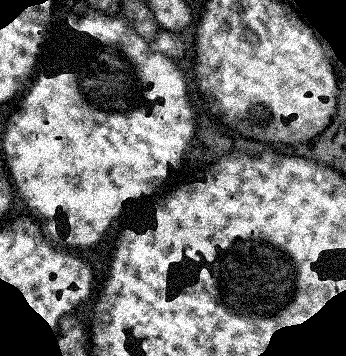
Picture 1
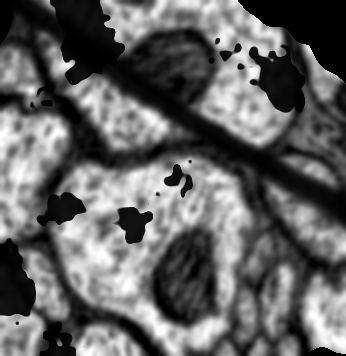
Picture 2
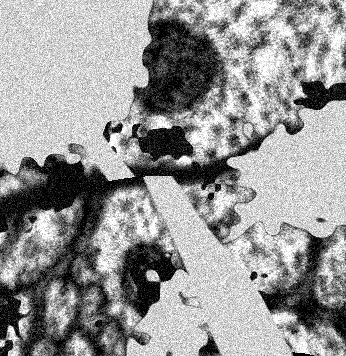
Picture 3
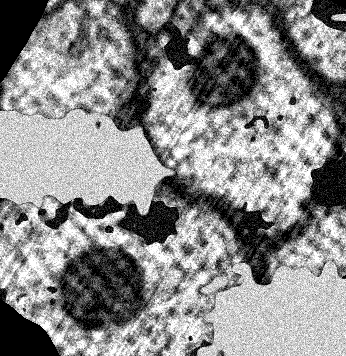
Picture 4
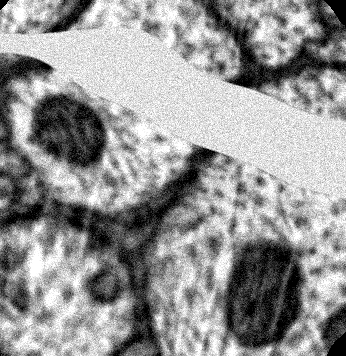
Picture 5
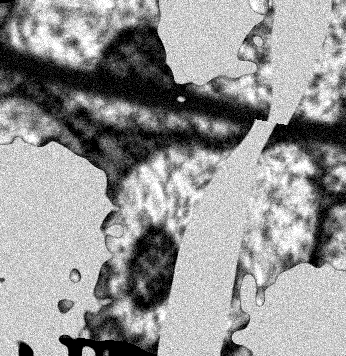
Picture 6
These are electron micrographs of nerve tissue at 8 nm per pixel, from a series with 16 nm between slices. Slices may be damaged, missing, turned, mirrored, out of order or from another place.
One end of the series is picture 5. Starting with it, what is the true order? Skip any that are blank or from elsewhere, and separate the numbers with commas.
5, 2, 3, 4, 1, 6

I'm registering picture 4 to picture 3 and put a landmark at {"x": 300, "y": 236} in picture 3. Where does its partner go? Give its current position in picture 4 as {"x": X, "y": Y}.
{"x": 319, "y": 154}

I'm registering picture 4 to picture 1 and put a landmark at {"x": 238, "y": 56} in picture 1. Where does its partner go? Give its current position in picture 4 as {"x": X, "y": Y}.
{"x": 93, "y": 65}

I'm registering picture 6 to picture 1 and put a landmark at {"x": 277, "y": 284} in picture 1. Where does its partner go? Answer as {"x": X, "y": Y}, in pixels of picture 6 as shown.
{"x": 129, "y": 56}

